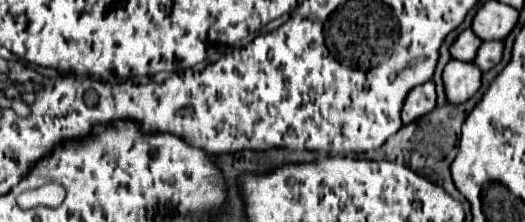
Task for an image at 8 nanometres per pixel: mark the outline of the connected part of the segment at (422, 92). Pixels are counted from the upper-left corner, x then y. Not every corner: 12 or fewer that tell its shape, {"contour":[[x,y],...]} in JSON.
{"contour":[[435,83],[409,91],[401,119],[407,125],[435,109]]}

